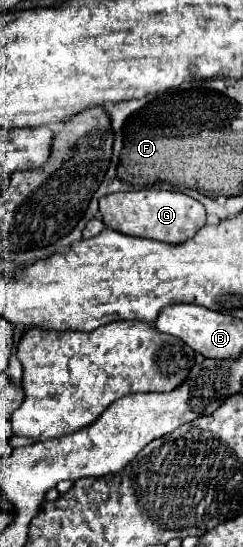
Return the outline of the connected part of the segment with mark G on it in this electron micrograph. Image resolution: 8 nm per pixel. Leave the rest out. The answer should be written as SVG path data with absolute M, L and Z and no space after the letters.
M126 191L112 193L100 199L100 215L106 227L124 235L146 237L164 243L184 243L206 225L206 209L190 195L178 191Z

